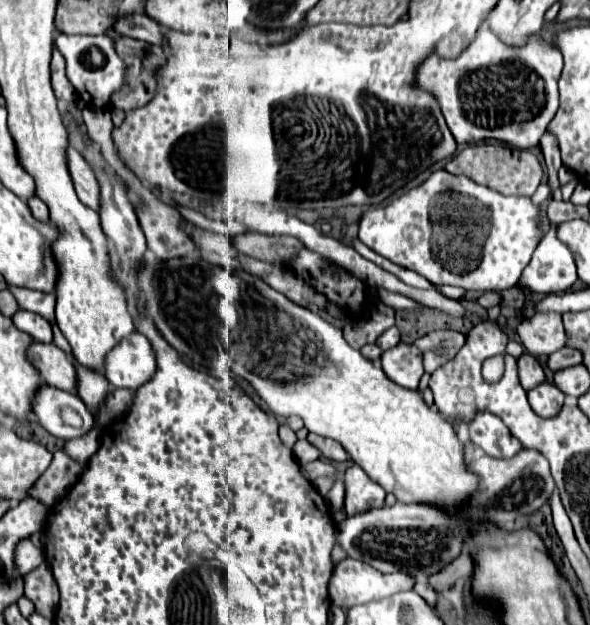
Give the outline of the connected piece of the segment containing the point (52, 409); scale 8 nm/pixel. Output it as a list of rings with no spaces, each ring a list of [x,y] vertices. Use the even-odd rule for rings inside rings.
[[[41,387],[35,395],[35,405],[33,405],[35,415],[39,417],[39,423],[55,437],[63,439],[63,441],[71,441],[77,439],[81,435],[85,435],[87,431],[93,429],[95,425],[95,417],[91,415],[91,411],[85,407],[85,403],[79,399],[79,395],[67,393],[67,391],[59,391],[55,387]],[[69,407],[73,411],[77,411],[83,419],[81,427],[71,427],[63,421],[61,417],[61,409]]]

